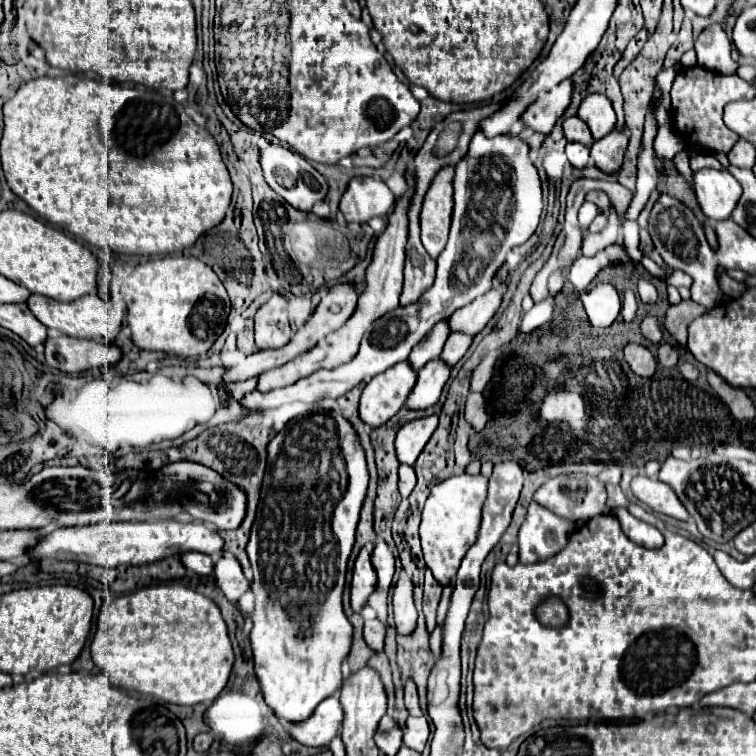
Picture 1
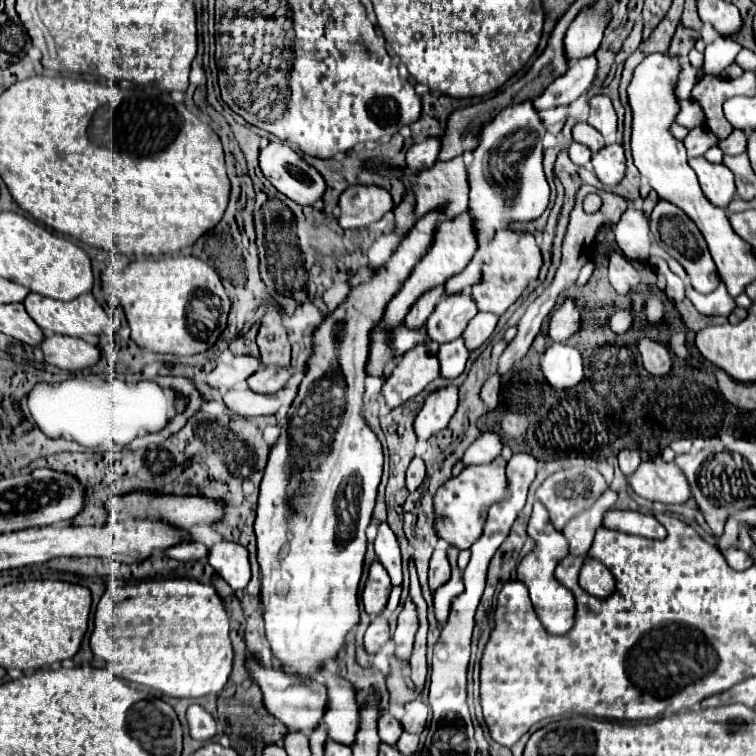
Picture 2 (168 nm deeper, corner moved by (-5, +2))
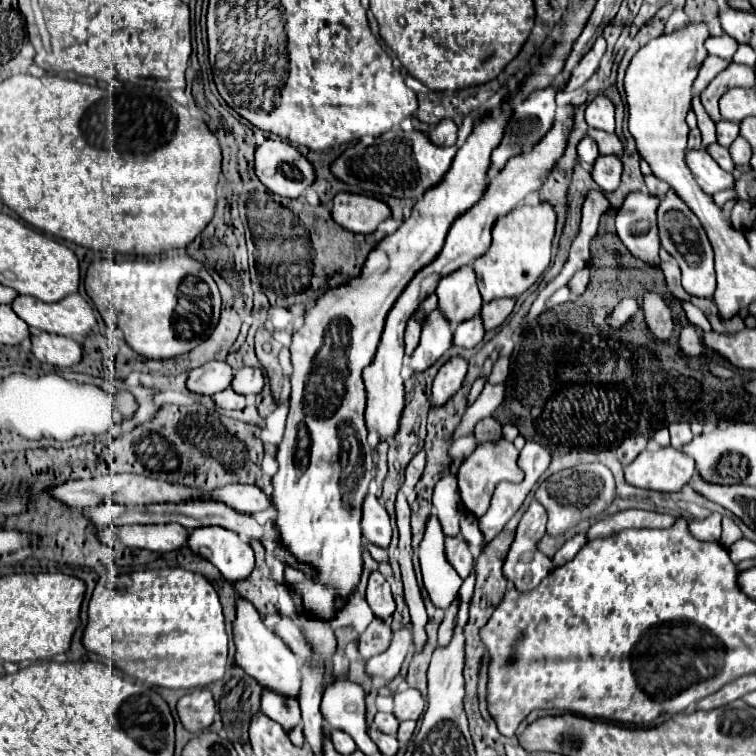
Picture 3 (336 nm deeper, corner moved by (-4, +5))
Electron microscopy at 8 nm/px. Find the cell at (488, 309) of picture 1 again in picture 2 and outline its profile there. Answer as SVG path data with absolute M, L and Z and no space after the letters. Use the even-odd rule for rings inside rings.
M512 229L496 231L494 239L490 241L490 261L484 263L482 281L470 287L478 311L492 311L496 315L502 315L524 293L524 289L538 279L540 267L542 267L542 253L532 233Z

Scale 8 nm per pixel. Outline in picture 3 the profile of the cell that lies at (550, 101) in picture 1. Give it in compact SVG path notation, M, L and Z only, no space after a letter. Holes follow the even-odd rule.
M599 38L595 42L595 46L583 56L583 60L573 68L571 78L567 80L567 84L563 86L563 90L569 92L569 90L575 90L575 88L581 88L595 74L595 70L599 66L599 60L601 60L603 54L605 54L605 40Z

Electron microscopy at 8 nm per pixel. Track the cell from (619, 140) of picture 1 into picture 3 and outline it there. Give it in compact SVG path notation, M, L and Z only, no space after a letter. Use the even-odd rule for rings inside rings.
M609 154L609 156L599 156L595 160L591 174L603 192L613 192L619 186L621 172L623 172L623 164L621 164L619 156Z

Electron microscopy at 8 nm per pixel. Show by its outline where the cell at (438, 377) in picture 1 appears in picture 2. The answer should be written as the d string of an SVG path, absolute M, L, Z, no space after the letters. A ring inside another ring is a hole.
M458 337L458 339L450 341L450 343L440 345L438 357L440 357L442 377L446 377L446 379L458 377L464 371L468 355L470 355L470 351L464 347L464 339L462 337Z

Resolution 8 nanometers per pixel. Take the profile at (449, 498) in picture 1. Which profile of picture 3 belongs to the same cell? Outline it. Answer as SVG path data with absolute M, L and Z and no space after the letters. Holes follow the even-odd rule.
M503 438L497 444L483 444L483 446L475 448L475 452L463 460L463 464L457 472L457 484L459 484L461 502L467 512L481 518L489 508L489 500L493 496L495 486L501 480L511 480L511 482L523 480L523 472L517 466L517 456L519 456L519 450L515 450L513 442L507 442Z

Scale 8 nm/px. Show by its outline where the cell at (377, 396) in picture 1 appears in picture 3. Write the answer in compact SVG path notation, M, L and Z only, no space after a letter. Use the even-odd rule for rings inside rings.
M439 310L431 312L423 324L421 340L411 354L411 372L425 372L451 348L451 328Z

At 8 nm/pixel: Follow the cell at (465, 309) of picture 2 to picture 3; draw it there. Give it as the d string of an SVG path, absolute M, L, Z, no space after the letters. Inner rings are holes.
M471 266L459 268L453 274L445 276L439 282L435 294L439 296L437 308L453 326L473 318L483 306Z

